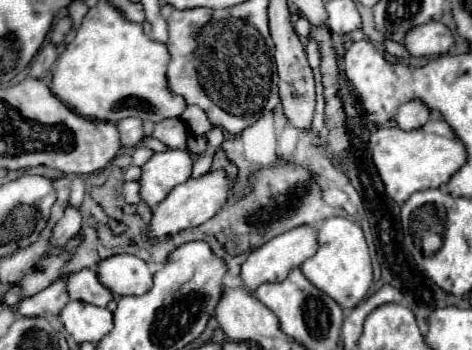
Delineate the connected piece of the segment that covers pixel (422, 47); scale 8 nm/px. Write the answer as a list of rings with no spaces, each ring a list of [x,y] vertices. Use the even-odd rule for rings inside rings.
[[[431,21],[405,33],[403,47],[415,57],[441,55],[453,47],[453,33],[443,23]]]

